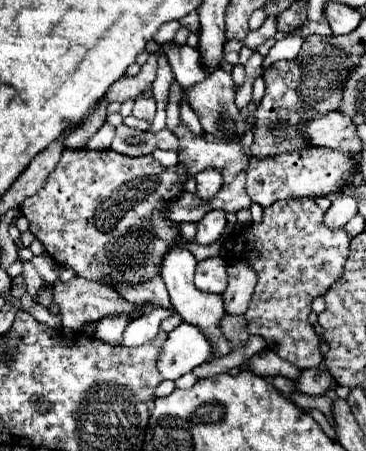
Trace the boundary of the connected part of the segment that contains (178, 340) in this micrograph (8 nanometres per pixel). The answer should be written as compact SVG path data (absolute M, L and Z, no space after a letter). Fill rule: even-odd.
M182 321L174 331L168 333L166 343L158 353L158 371L162 379L178 379L180 375L192 371L196 365L210 359L208 343L204 335L194 329L194 325Z

